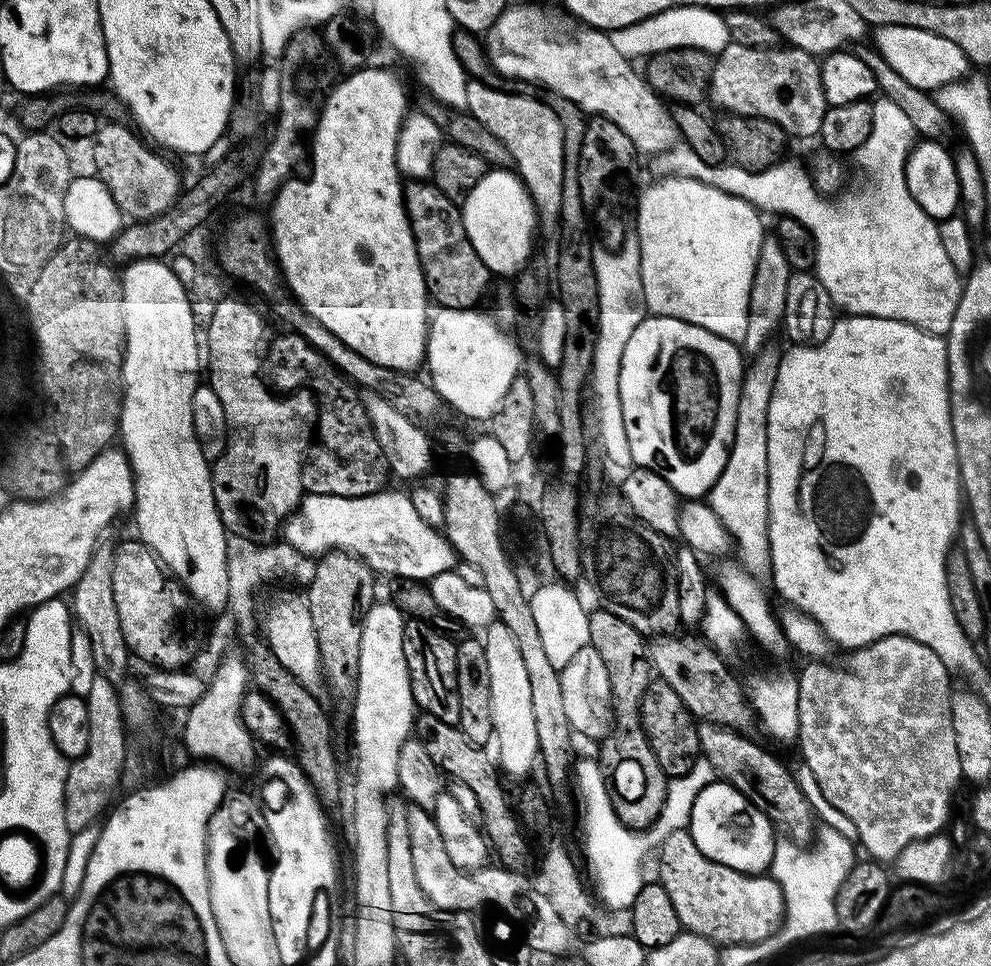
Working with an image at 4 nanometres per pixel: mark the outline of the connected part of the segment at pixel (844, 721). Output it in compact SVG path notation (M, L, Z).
M887 636L878 641L880 648L896 648L896 677L892 680L892 688L888 688L888 680L871 672L868 668L839 668L836 664L824 664L828 662L808 662L804 669L798 672L798 726L800 735L798 745L804 755L804 764L808 767L810 775L816 779L816 788L824 795L824 800L836 812L841 812L852 823L856 831L855 839L859 847L865 848L867 855L877 862L892 862L902 854L906 846L910 846L915 840L930 839L932 836L943 833L948 824L948 815L952 812L952 795L956 787L962 783L962 766L959 765L955 732L951 721L951 696L953 685L948 685L950 671L943 665L938 654L930 650L922 642L918 642L909 636Z

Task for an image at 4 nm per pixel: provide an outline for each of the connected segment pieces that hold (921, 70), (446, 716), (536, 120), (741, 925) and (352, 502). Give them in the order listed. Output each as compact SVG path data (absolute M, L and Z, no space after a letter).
M886 26L877 27L875 51L897 71L898 74L910 82L911 86L918 87L931 94L936 88L948 83L961 81L969 75L970 61L950 38L942 38L930 30L922 30L914 26Z
M409 619L404 626L400 645L406 654L406 666L410 674L410 690L420 712L434 714L442 722L459 725L458 678L456 677L456 645L451 636L436 629L435 623Z
M468 80L466 86L467 115L477 120L494 138L504 144L511 163L516 163L515 169L524 187L532 195L536 203L537 213L552 222L559 221L562 206L562 126L559 118L546 106L543 99L535 95L519 96L510 90L498 94L498 90L490 90L477 80Z
M687 828L674 830L661 842L658 883L678 910L681 929L711 940L717 946L756 944L770 938L785 921L783 892L768 874L739 872L714 862L698 850Z
M381 490L369 496L305 495L300 501L299 509L293 512L283 525L283 539L311 558L320 558L333 550L351 553L368 564L373 572L385 572L388 578L427 582L433 576L453 571L457 567L458 555L445 540L444 532L424 521L407 491L388 491Z

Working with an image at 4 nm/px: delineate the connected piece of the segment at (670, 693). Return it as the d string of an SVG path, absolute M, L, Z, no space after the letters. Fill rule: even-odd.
M656 678L642 694L638 711L640 728L645 736L643 739L654 754L654 758L658 758L658 766L662 766L664 775L669 778L681 776L692 769L702 756L700 733L697 721L682 702L682 698L678 698L678 694L674 694L674 690L663 680Z

